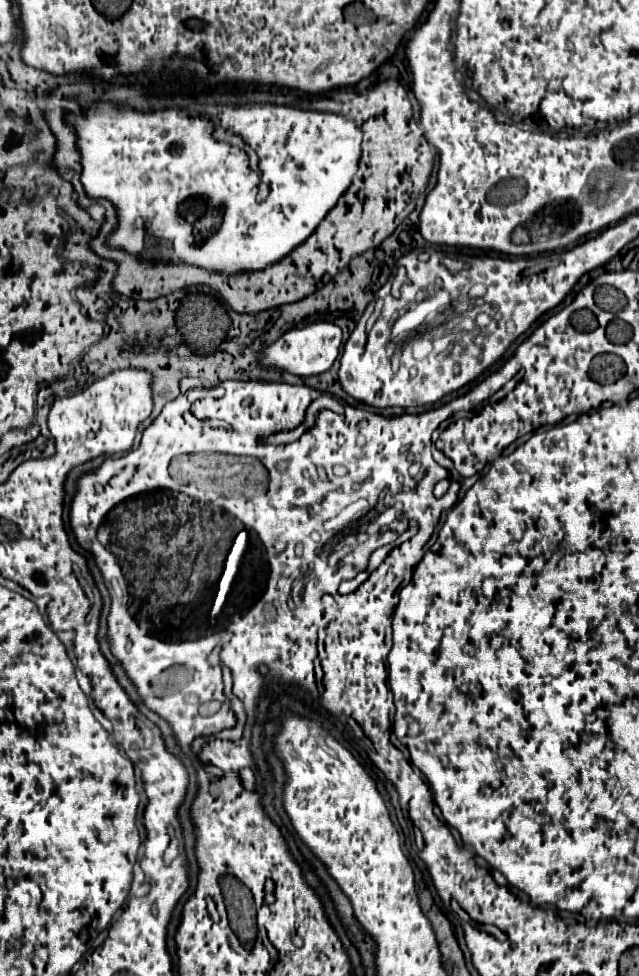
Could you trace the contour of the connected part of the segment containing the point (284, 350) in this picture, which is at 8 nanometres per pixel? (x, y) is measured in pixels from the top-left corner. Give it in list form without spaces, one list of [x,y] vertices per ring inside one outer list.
[[[317,321],[303,329],[293,329],[285,333],[283,337],[279,337],[271,344],[271,349],[267,349],[261,355],[261,363],[267,365],[269,369],[285,369],[300,377],[319,375],[319,373],[325,373],[333,365],[333,361],[339,355],[339,347],[341,347],[341,329],[335,323]]]

